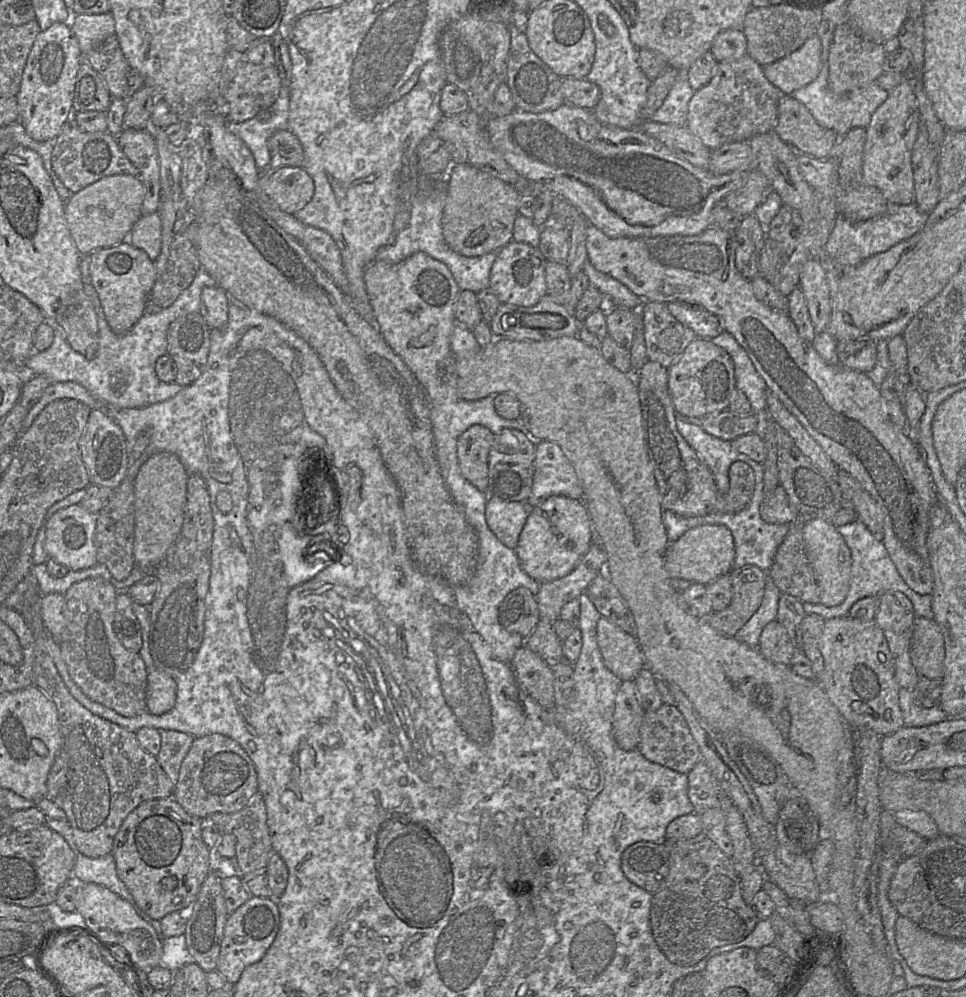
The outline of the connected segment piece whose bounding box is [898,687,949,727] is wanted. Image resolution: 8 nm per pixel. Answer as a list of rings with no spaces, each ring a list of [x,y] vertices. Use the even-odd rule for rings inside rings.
[[[906,688],[899,689],[899,707],[902,712],[904,726],[922,727],[946,721],[949,717],[935,704],[932,708],[923,708],[915,703],[910,691]]]

